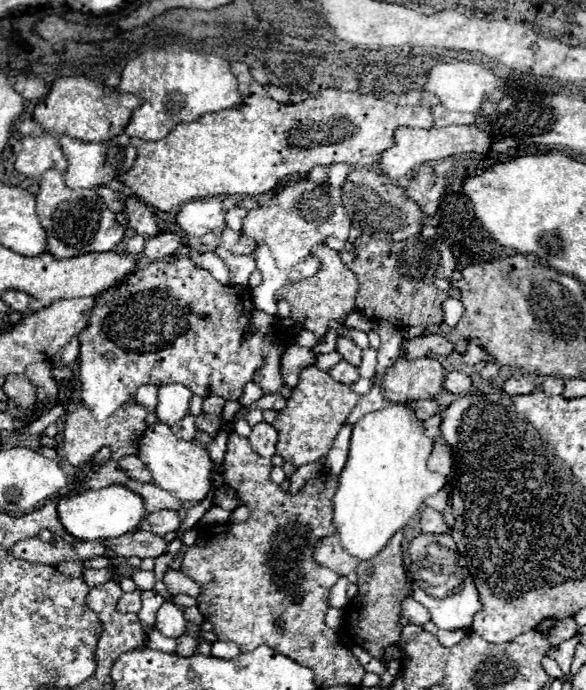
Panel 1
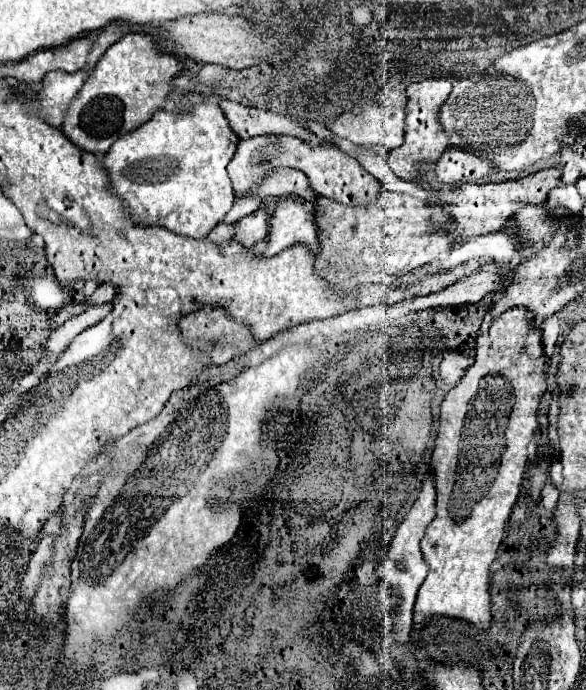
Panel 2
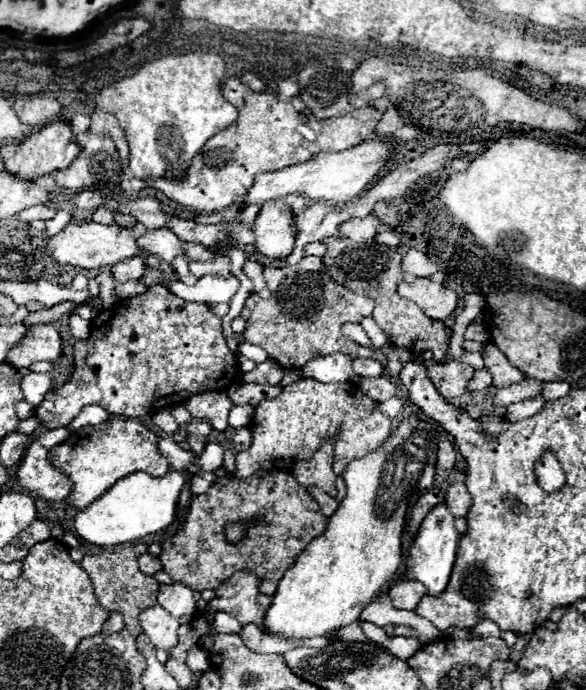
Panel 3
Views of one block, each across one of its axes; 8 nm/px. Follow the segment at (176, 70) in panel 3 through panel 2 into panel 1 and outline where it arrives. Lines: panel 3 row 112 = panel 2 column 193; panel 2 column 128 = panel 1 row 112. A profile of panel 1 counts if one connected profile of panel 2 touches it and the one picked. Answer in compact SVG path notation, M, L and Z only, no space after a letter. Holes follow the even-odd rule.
M166 46L162 50L158 48L158 50L144 52L144 54L132 58L122 68L120 84L118 84L116 90L122 92L122 94L140 94L142 96L144 102L132 112L130 122L124 128L124 134L128 134L130 138L142 138L142 140L164 138L176 128L176 124L194 122L204 114L234 108L240 102L238 80L230 72L228 60L224 60L220 56L212 56L212 54L196 54L196 52L190 52L190 50L182 50L180 46Z

